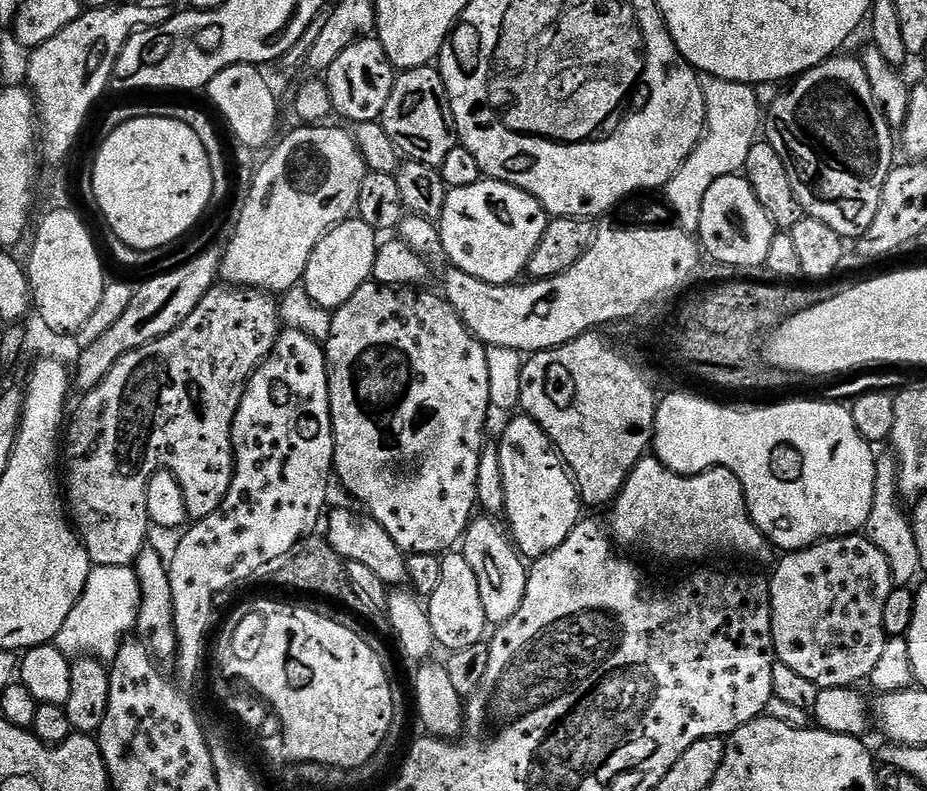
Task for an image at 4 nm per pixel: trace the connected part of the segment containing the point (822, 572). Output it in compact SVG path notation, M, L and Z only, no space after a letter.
M841 534L833 536L830 540L820 540L817 544L811 544L808 548L803 548L797 552L790 552L781 555L780 565L776 568L776 573L770 576L770 587L772 589L772 641L776 651L776 659L779 663L790 666L790 670L795 670L797 674L802 674L810 682L814 682L821 688L851 688L859 685L859 680L867 681L874 666L882 655L883 647L886 646L889 636L885 634L882 626L882 610L886 606L886 598L890 598L892 589L892 575L890 566L886 562L886 554L878 550L868 541L864 534Z

